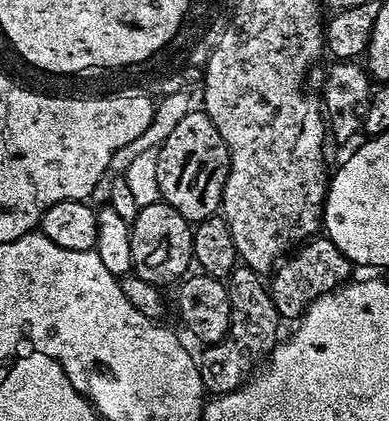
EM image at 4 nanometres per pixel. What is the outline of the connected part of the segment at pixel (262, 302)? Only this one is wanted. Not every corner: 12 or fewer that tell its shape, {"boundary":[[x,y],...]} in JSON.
{"boundary":[[239,263],[226,337],[196,357],[210,395],[246,384],[280,341],[267,282]]}

